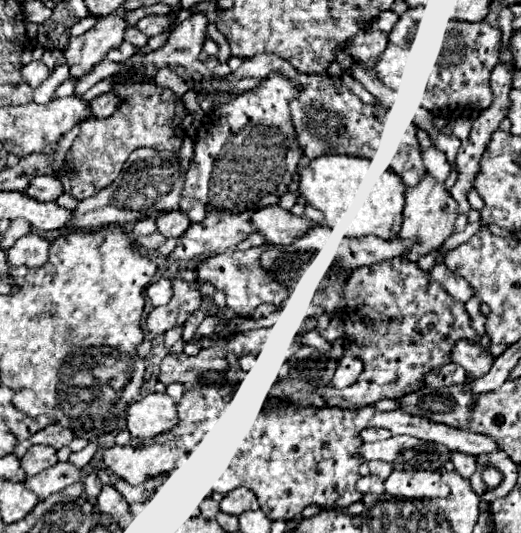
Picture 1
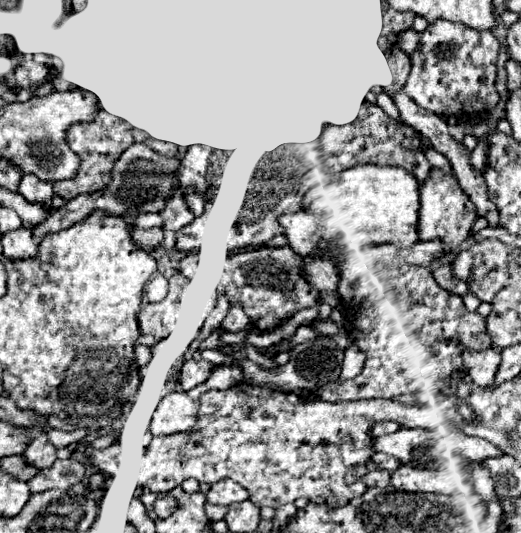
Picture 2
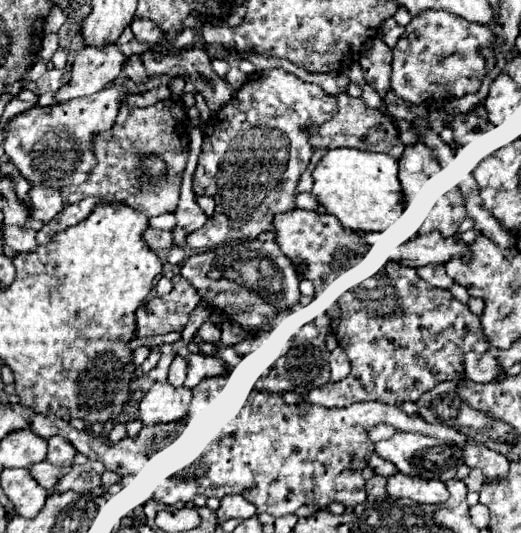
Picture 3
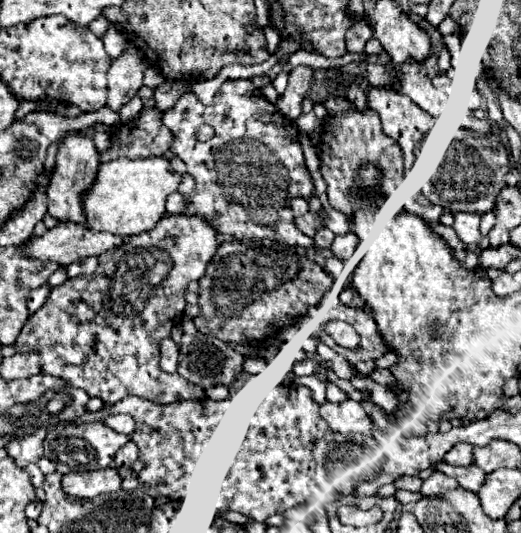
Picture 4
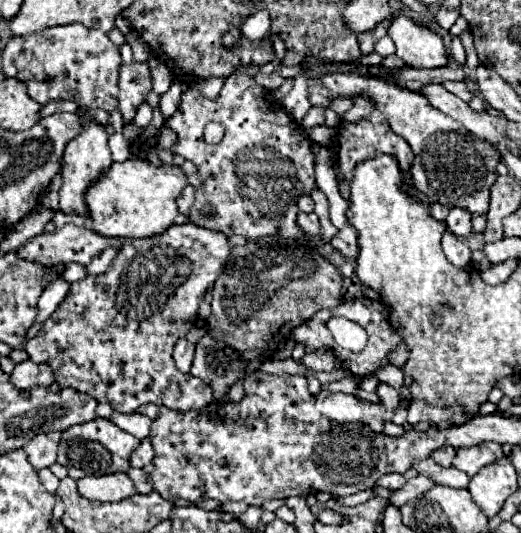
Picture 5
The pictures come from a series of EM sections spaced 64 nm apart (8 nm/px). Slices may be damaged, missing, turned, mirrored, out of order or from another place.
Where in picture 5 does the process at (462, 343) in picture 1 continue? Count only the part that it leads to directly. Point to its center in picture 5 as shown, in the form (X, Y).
(27, 375)

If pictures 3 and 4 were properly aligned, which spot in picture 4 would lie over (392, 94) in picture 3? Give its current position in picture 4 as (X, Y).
(109, 99)

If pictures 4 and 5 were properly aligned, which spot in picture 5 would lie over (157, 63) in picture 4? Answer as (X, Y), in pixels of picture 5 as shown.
(163, 61)

